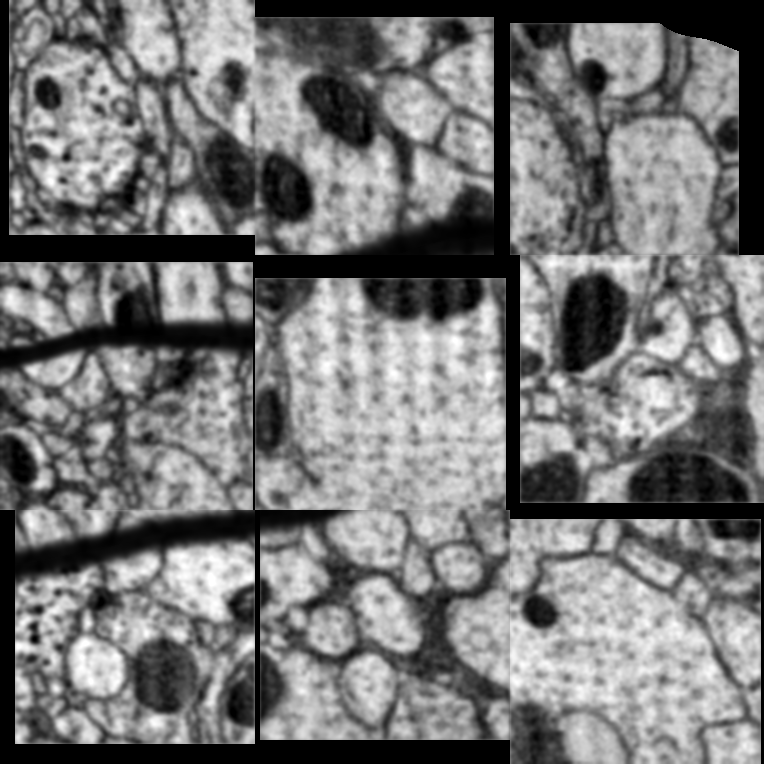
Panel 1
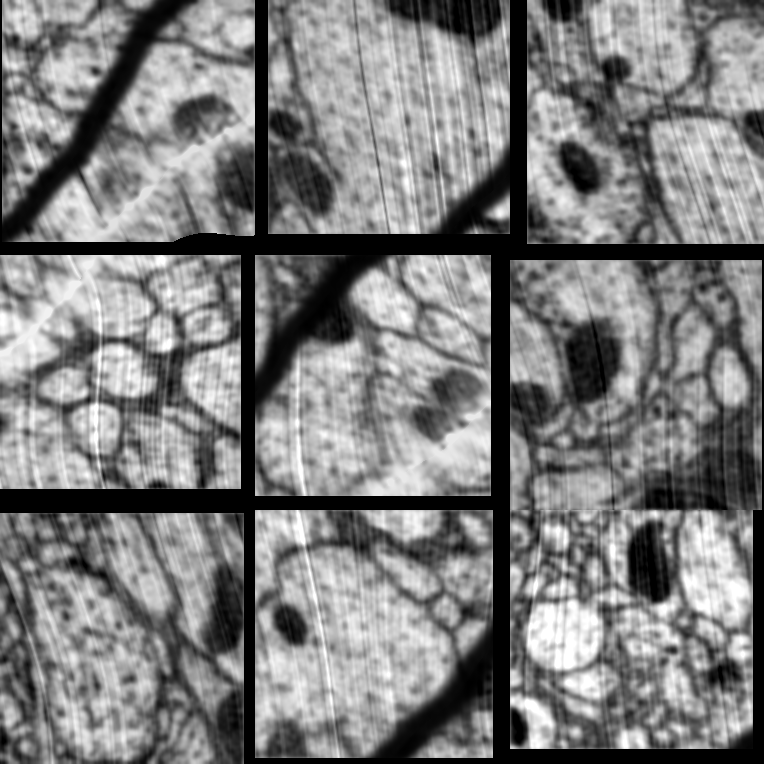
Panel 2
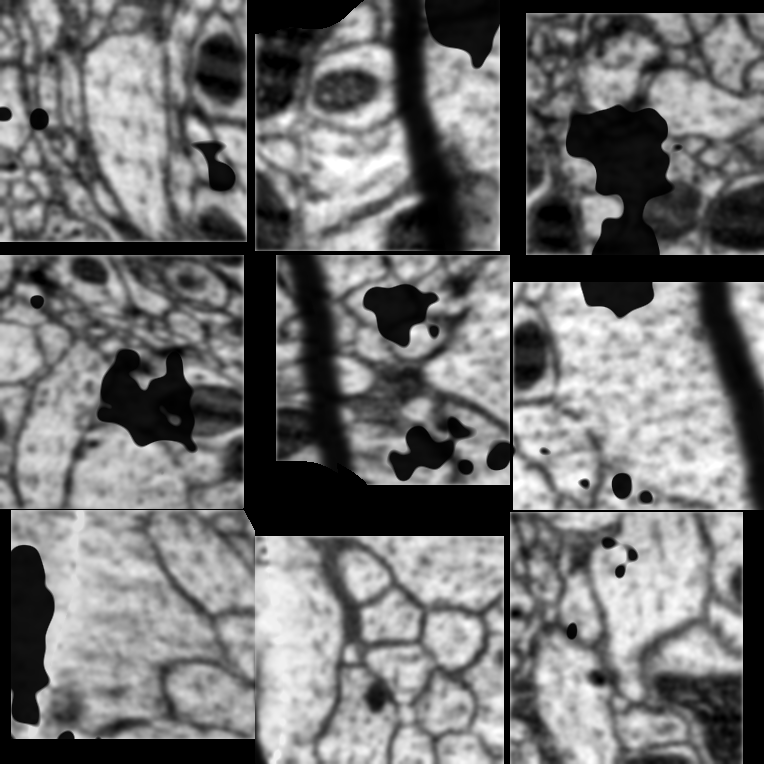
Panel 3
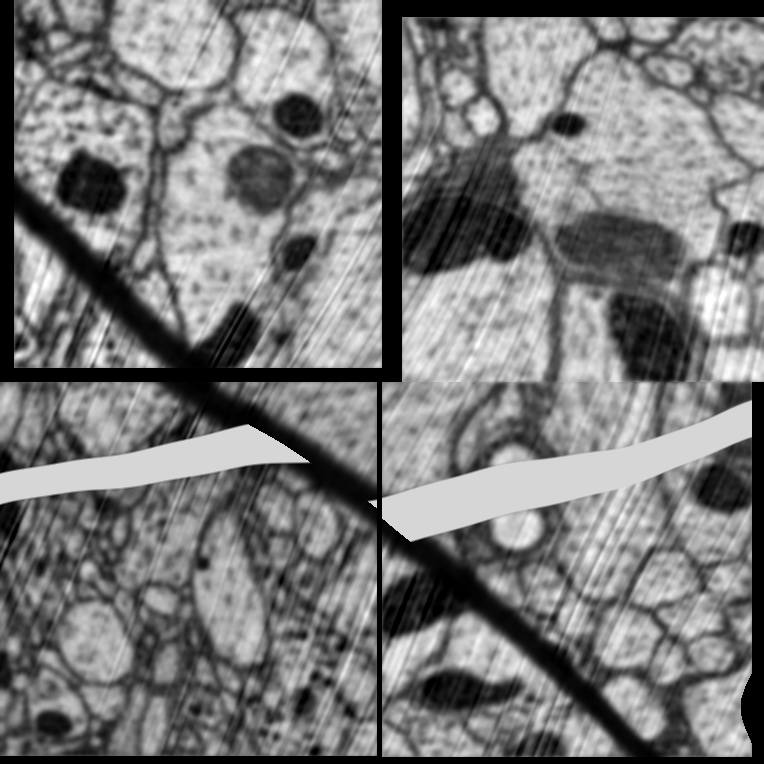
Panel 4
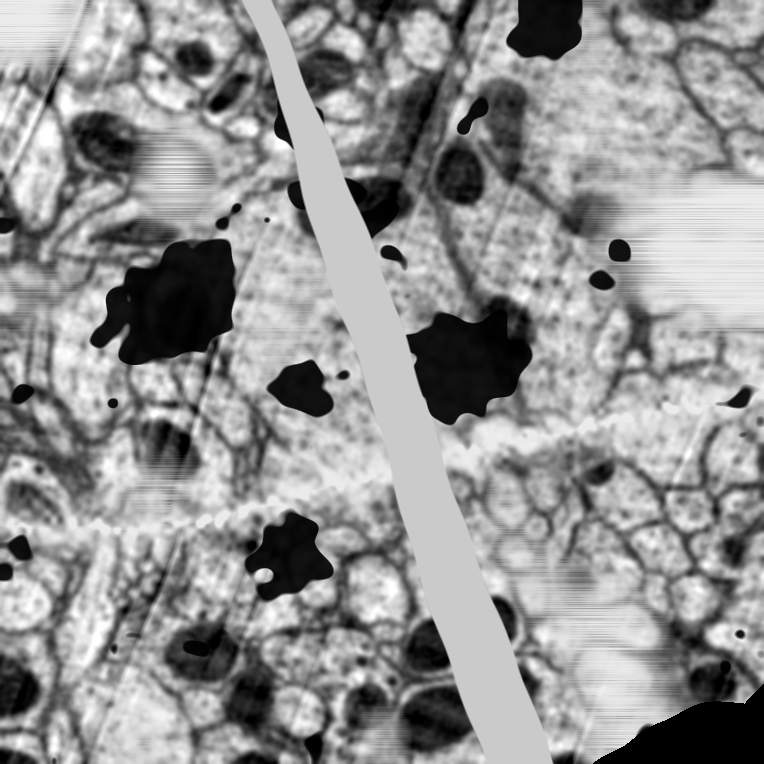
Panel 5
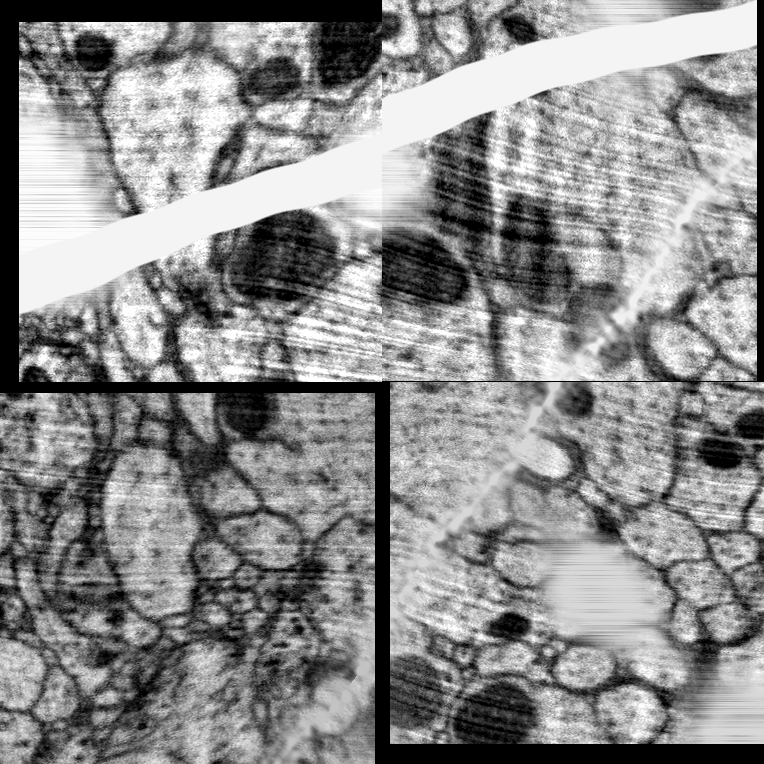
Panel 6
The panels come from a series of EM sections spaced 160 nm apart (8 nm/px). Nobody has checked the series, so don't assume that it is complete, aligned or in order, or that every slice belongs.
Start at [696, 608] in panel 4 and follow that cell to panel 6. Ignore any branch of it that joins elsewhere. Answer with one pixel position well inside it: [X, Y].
[701, 583]

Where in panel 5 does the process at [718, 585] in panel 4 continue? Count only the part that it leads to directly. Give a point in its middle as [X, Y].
[690, 511]

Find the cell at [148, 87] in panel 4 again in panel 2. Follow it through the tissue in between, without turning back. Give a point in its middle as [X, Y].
[634, 102]

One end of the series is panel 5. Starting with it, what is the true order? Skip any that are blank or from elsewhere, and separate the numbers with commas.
5, 3, 6, 1, 2, 4

